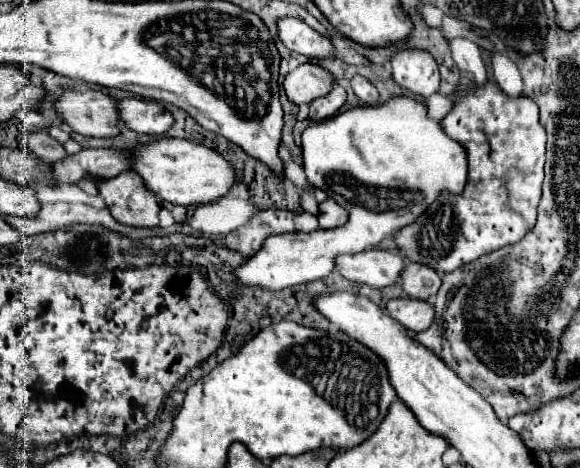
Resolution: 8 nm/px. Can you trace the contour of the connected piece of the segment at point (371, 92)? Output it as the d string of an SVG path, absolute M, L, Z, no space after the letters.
M355 74L355 76L351 78L351 88L353 88L355 96L357 96L363 104L377 104L379 92L377 92L377 88L375 88L365 76Z

